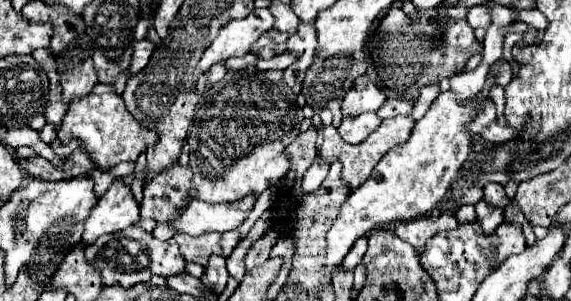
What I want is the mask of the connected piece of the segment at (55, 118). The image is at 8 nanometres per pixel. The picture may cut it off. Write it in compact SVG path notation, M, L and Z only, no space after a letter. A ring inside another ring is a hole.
M57 90L57 94L53 94L51 104L49 104L49 108L47 108L47 122L55 124L55 126L59 128L61 122L63 122L65 110L69 110L69 104L67 104L67 102L61 102L61 92Z

